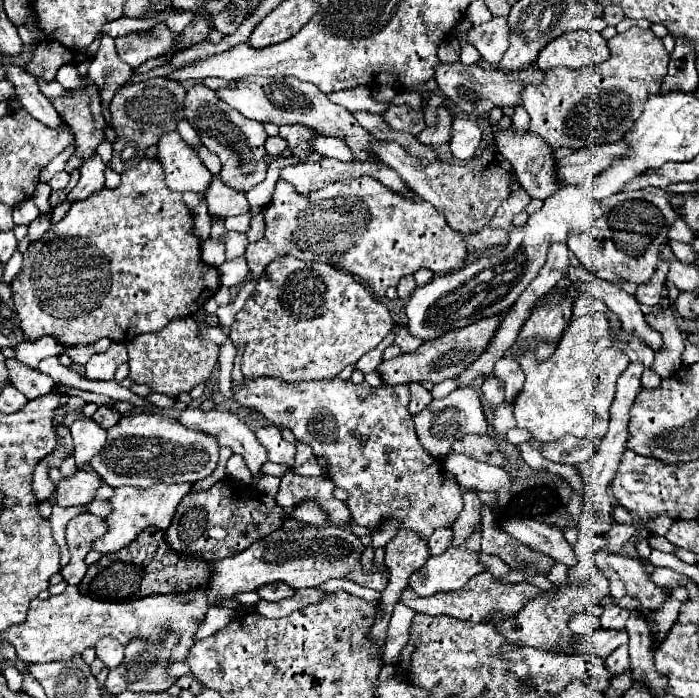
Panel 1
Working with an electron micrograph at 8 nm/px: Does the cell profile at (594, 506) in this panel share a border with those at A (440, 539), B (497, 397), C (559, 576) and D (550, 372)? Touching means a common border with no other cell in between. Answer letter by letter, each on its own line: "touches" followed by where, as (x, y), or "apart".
A: apart
B: apart
C: touches (567, 575)
D: touches (612, 400)

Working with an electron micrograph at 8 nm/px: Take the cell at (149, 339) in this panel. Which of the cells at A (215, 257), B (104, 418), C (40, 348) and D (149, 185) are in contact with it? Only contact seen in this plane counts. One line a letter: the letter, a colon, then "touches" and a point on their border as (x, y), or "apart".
A: apart
B: apart
C: apart
D: touches (161, 328)

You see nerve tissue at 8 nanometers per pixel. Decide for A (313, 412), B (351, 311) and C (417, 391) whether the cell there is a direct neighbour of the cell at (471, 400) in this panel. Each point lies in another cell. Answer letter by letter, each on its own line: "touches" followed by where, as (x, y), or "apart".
A: touches (420, 442)
B: apart
C: touches (424, 408)

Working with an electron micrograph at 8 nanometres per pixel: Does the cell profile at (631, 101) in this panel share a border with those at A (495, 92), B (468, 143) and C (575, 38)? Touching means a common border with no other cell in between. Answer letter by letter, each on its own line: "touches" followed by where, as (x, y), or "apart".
A: touches (527, 84)
B: apart
C: touches (583, 66)

